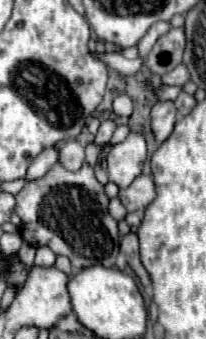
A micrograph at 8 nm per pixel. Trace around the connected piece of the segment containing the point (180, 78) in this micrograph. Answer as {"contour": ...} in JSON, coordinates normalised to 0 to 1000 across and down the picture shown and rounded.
{"contour":[[[869,189],[859,201],[782,224],[791,248],[840,248],[840,254],[888,254],[908,236],[917,236],[917,206],[898,201],[898,189]]]}

